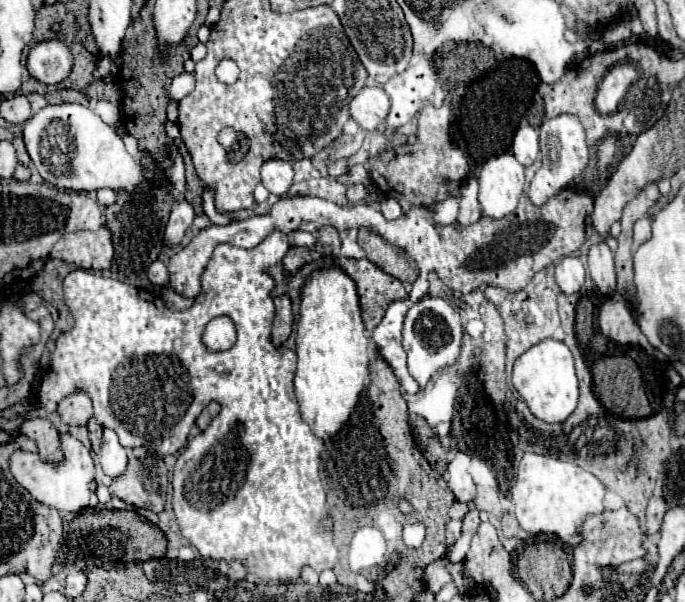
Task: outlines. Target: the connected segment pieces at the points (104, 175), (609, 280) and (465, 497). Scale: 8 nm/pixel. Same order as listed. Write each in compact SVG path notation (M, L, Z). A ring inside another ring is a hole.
M78 103L46 105L24 123L24 139L42 179L58 189L98 191L108 187L116 193L122 189L128 195L134 195L148 169L146 163L126 151L122 137L110 125L106 125L90 107Z
M604 241L590 247L588 269L590 269L590 277L592 277L594 285L596 285L596 289L602 295L608 295L608 293L612 293L616 289L614 253L610 251L610 247Z
M454 457L448 463L446 481L448 481L448 487L450 487L450 491L454 493L454 497L458 501L462 501L462 503L474 501L476 487L474 487L474 481L472 481L472 475L470 475L470 469L468 469L468 463L466 461Z

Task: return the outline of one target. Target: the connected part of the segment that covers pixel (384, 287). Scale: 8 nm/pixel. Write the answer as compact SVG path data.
M336 259L336 267L340 267L346 275L352 277L358 289L358 301L362 309L362 319L366 329L374 329L382 317L384 311L392 301L406 299L404 285L384 273L378 265L374 265L368 259Z

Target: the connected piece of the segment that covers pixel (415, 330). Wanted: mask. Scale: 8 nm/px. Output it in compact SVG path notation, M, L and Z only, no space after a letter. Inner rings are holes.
M424 297L418 303L412 303L406 321L404 321L404 349L408 353L408 371L418 381L420 389L426 387L430 377L442 369L456 363L460 355L462 325L458 313L438 297Z

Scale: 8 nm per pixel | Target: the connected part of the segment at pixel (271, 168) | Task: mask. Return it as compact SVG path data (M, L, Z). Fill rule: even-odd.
M272 159L262 165L262 185L272 195L286 195L292 185L292 177L294 177L294 171L290 161Z

